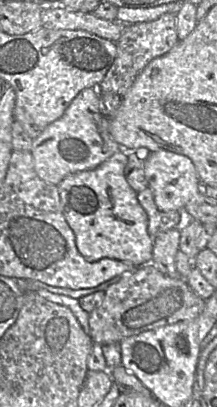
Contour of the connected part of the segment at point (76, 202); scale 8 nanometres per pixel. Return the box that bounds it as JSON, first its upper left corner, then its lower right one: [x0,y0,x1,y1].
[58,150,152,267]

